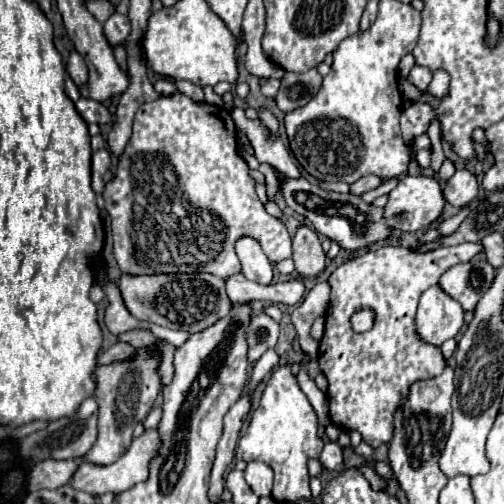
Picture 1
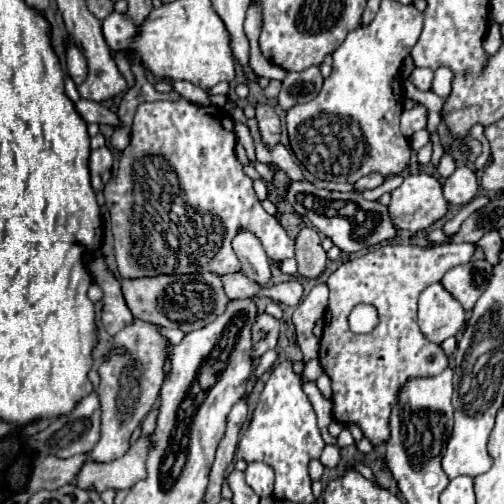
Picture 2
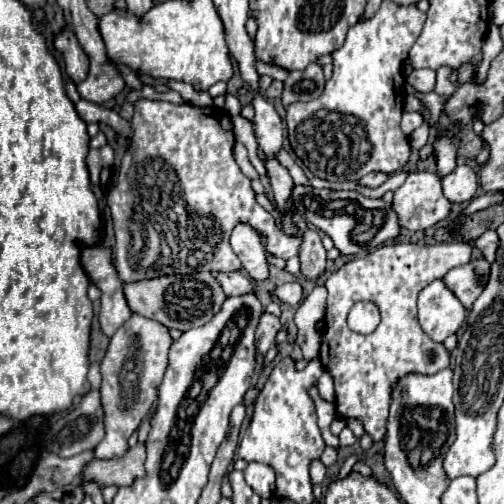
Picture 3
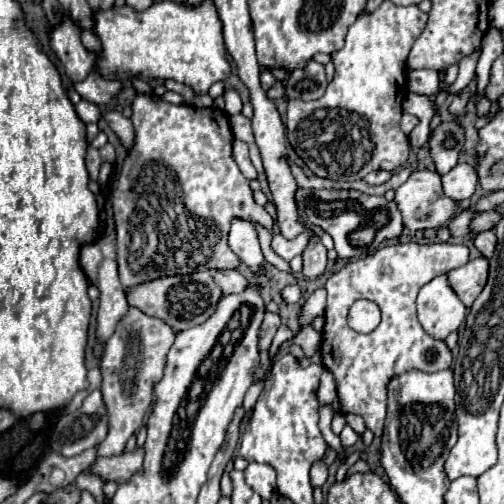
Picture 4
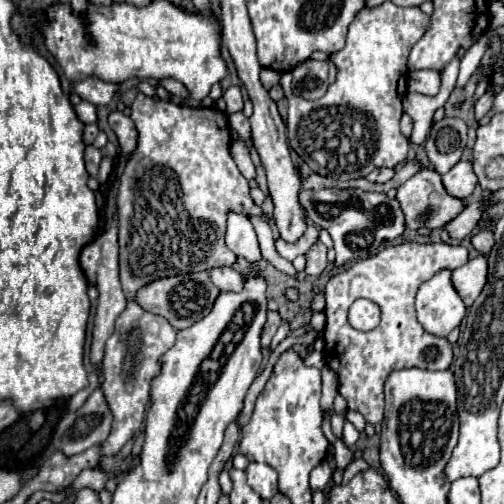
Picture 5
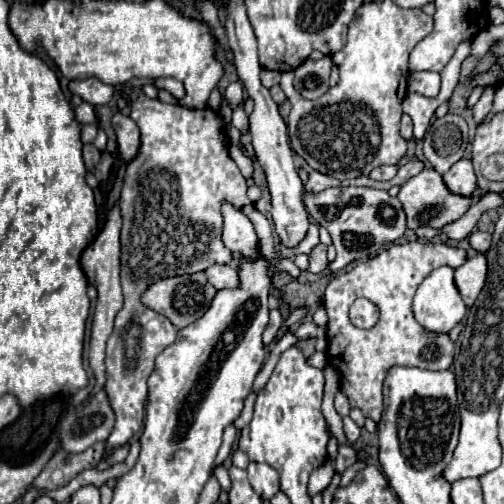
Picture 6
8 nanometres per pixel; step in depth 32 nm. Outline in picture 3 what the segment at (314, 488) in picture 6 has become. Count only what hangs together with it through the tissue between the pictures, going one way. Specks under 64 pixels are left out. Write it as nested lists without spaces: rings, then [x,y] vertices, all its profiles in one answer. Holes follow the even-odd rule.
[[[314,460],[310,466],[310,478],[314,484],[322,484],[326,478],[326,466],[320,460]]]

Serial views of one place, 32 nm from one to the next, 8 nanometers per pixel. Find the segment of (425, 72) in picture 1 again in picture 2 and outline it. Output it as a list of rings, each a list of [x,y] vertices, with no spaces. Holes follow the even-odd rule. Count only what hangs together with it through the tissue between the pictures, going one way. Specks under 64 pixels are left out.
[[[414,68],[414,72],[408,78],[418,90],[430,90],[432,88],[432,80],[434,80],[434,72],[430,68]]]

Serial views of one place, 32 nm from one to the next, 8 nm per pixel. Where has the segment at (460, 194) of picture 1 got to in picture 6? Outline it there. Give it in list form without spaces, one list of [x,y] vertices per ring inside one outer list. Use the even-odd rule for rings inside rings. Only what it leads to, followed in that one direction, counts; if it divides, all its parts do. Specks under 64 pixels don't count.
[[[458,160],[444,174],[444,182],[446,182],[448,190],[454,192],[454,194],[462,194],[462,196],[474,194],[474,190],[476,190],[476,174],[474,174],[472,160]]]

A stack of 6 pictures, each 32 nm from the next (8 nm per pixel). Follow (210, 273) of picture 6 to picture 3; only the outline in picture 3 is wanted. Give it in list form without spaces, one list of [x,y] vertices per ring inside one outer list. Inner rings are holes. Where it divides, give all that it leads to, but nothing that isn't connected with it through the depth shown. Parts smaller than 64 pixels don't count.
[[[216,272],[214,276],[220,282],[220,286],[224,288],[226,296],[240,296],[240,294],[254,290],[252,282],[240,272]]]

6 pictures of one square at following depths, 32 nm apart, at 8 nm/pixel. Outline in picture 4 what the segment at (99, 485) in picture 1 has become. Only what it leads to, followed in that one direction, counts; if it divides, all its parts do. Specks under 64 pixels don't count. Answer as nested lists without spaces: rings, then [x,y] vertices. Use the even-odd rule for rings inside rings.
[[[140,448],[140,450],[132,450],[128,454],[120,454],[120,456],[98,458],[90,470],[94,474],[100,474],[104,480],[126,482],[134,472],[142,470],[142,458],[144,458],[144,452]]]

